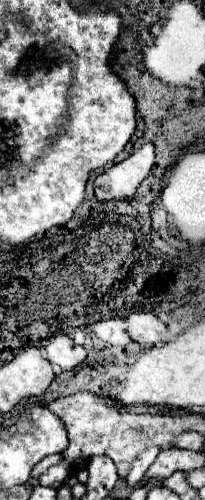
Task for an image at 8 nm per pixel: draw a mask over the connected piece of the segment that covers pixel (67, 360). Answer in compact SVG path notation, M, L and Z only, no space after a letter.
M66 334L52 336L46 344L46 354L48 354L48 360L62 370L72 370L86 358L86 350Z

